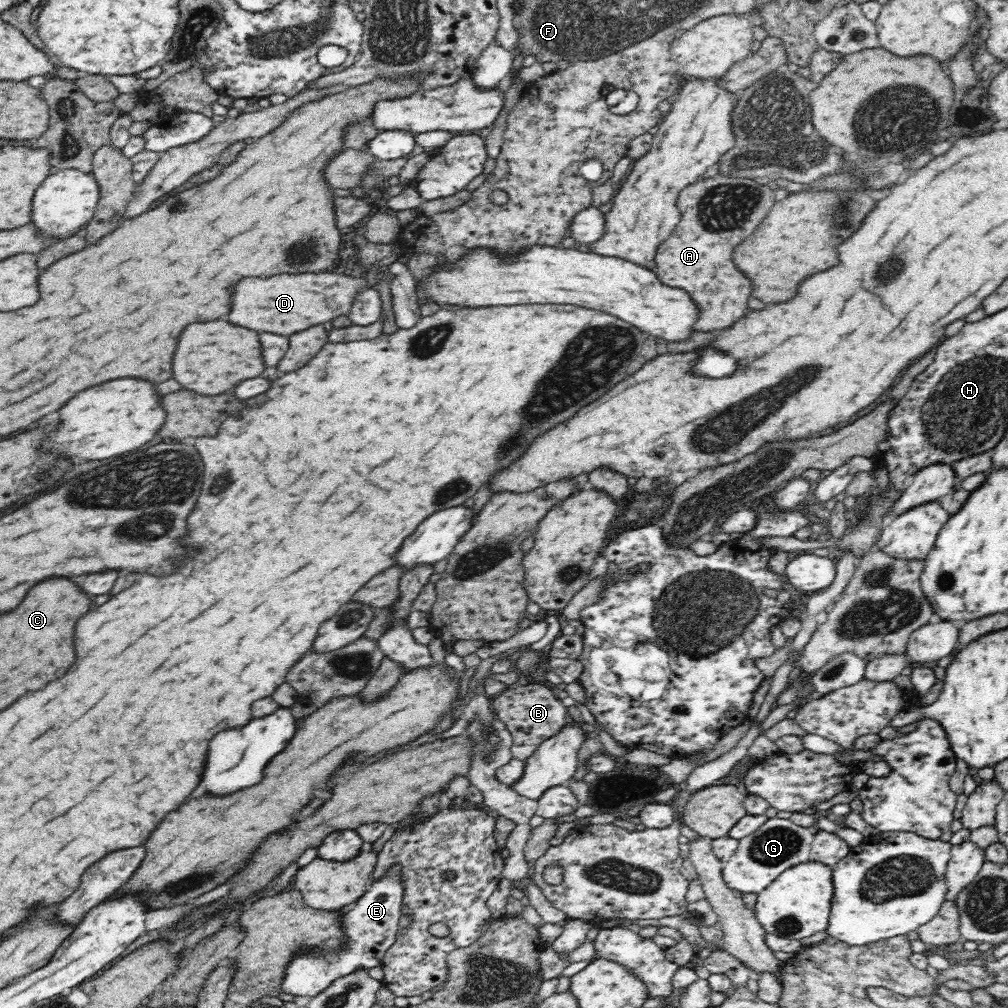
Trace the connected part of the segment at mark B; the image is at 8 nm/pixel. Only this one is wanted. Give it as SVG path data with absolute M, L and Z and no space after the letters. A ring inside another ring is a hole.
M524 684L507 688L491 698L491 707L510 733L513 743L511 753L514 758L525 761L549 736L556 734L566 721L566 707L542 684Z

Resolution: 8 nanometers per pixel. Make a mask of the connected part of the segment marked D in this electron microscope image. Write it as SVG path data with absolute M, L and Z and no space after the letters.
M326 272L326 274L298 274L298 276L272 276L272 278L250 278L238 284L234 294L234 310L230 314L232 322L238 326L274 332L290 336L314 325L327 325L340 316L352 312L356 296L373 283L364 276L346 273Z

